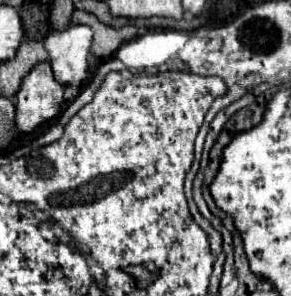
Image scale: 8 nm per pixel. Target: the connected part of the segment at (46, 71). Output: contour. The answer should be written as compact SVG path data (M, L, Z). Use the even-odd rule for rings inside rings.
M39 63L23 79L17 93L17 129L31 133L39 125L59 117L63 107L63 87L53 79L51 65Z

